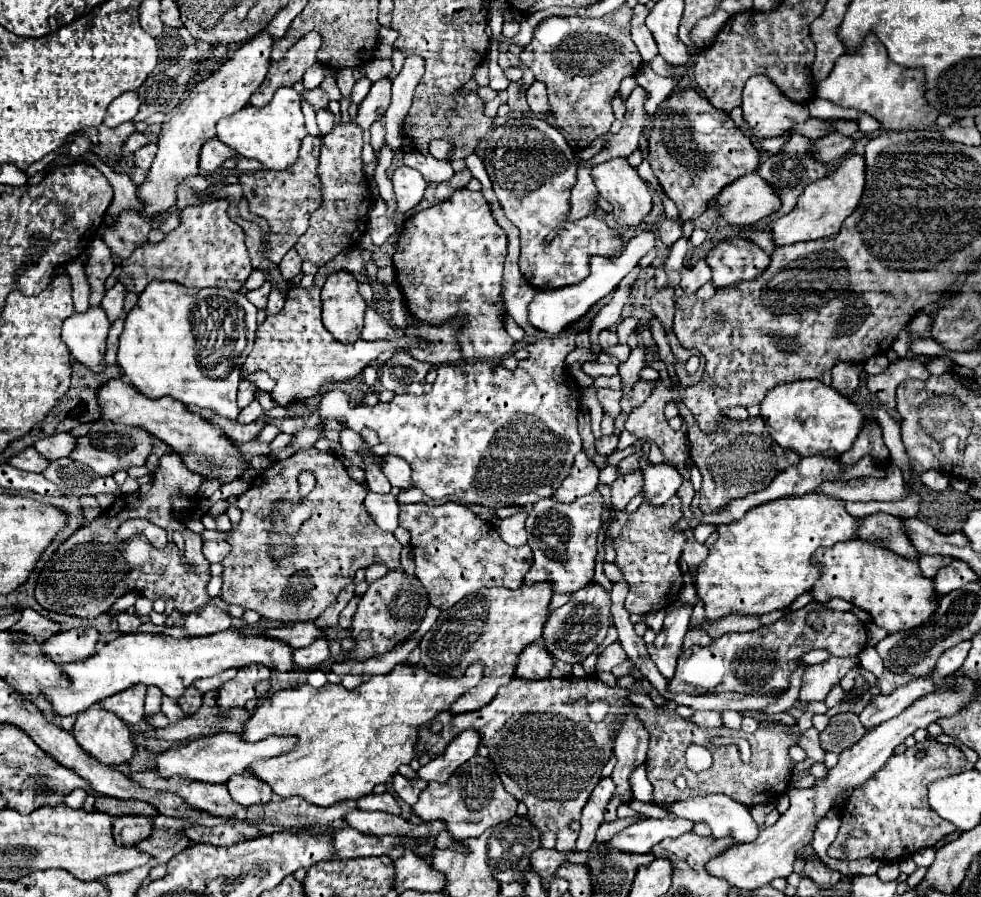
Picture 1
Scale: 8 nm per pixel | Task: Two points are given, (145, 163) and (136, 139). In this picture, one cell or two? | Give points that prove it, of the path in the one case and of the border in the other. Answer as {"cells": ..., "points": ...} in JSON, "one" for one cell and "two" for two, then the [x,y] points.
{"cells":"two","points":[[131,157],[134,155],[134,152],[137,152],[140,148],[143,148],[144,146],[147,146],[149,145],[149,143],[151,143]]}

